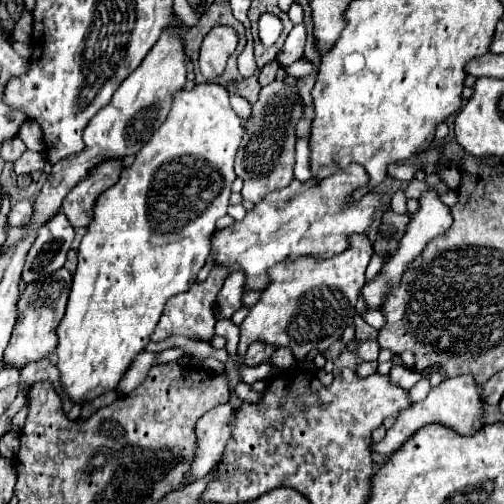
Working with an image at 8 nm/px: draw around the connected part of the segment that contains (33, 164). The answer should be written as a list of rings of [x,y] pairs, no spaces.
[[[25,151],[21,155],[21,159],[15,161],[15,173],[17,175],[31,175],[35,171],[43,171],[43,155],[35,153],[35,151]]]

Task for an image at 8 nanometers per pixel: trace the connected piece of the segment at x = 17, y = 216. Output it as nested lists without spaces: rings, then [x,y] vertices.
[[[27,199],[17,201],[17,203],[11,207],[11,213],[9,213],[9,227],[27,225],[29,219],[31,219],[31,215],[33,215],[33,203],[27,201]]]

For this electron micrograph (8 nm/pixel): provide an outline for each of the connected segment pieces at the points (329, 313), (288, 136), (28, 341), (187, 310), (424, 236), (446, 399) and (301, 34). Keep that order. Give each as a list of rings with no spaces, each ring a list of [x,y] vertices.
[[[353,235],[349,237],[349,247],[331,259],[315,261],[311,257],[301,257],[297,261],[273,265],[269,269],[271,283],[239,325],[239,355],[243,357],[245,349],[253,341],[289,347],[297,363],[305,363],[309,353],[329,349],[341,339],[343,331],[353,325],[357,315],[357,295],[365,285],[365,269],[371,261],[371,255],[371,243],[367,239],[361,243],[359,237]]]
[[[273,81],[261,87],[259,99],[251,105],[251,117],[243,123],[243,145],[235,155],[235,173],[243,179],[241,195],[245,201],[259,203],[267,193],[287,187],[293,177],[295,165],[295,125],[303,117],[305,103],[299,89],[285,81]]]
[[[59,269],[57,273],[47,275],[41,281],[33,281],[25,287],[25,293],[21,293],[17,301],[17,323],[3,355],[3,363],[7,367],[23,369],[27,363],[41,361],[43,357],[49,357],[55,351],[57,327],[65,315],[69,289],[71,289],[71,273],[67,269]]]
[[[215,267],[215,269],[211,269],[205,283],[195,283],[185,293],[179,293],[179,295],[171,297],[167,301],[165,309],[163,309],[163,315],[161,315],[155,331],[151,333],[151,341],[163,341],[171,335],[185,335],[185,337],[191,337],[191,339],[201,337],[201,339],[209,341],[213,337],[213,325],[215,325],[215,317],[213,317],[215,295],[223,287],[223,281],[225,281],[227,273],[229,271],[225,267]]]
[[[435,191],[423,193],[419,201],[421,201],[421,209],[411,215],[411,223],[409,223],[407,233],[403,235],[403,239],[401,239],[401,243],[399,243],[399,249],[397,249],[397,251],[393,253],[393,257],[383,265],[381,273],[379,273],[369,285],[363,287],[363,295],[365,295],[365,299],[367,299],[367,309],[379,309],[379,305],[381,305],[383,297],[387,295],[387,291],[393,289],[395,285],[399,285],[399,279],[401,279],[403,271],[407,269],[407,265],[425,249],[425,245],[427,245],[433,237],[443,235],[443,233],[451,227],[451,223],[453,223],[453,221],[451,221],[453,217],[451,217],[451,213],[449,213],[449,207],[439,201],[439,195],[437,195]]]
[[[461,375],[455,379],[443,379],[437,387],[433,387],[429,391],[429,395],[419,401],[409,405],[407,409],[403,409],[403,413],[399,413],[399,417],[395,419],[393,427],[387,429],[385,437],[379,443],[371,443],[373,453],[381,453],[381,455],[391,455],[395,453],[419,427],[429,425],[429,423],[443,423],[451,429],[455,429],[457,433],[463,435],[471,435],[477,429],[483,427],[483,403],[481,403],[481,395],[479,395],[479,387],[475,385],[471,375]]]
[[[295,25],[283,45],[283,49],[279,51],[277,59],[281,61],[281,65],[289,65],[293,61],[299,61],[303,57],[305,51],[305,41],[307,41],[307,27],[305,25]]]

